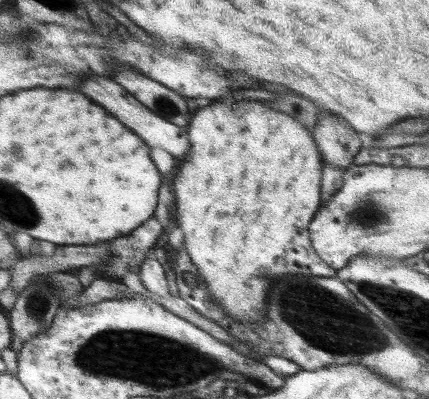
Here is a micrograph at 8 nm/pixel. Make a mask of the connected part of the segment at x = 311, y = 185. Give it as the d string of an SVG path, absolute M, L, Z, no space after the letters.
M246 100L244 102L213 102L193 111L193 117L186 127L190 140L189 153L184 156L182 168L174 180L174 196L176 196L177 232L183 239L183 246L192 261L198 268L199 280L206 283L211 298L217 302L223 311L238 322L259 322L265 318L267 309L267 294L270 287L278 277L288 276L316 276L336 277L337 271L327 265L312 248L310 242L309 226L321 206L321 176L323 171L323 158L317 144L312 137L312 130L308 130L290 115L271 109L270 107Z

